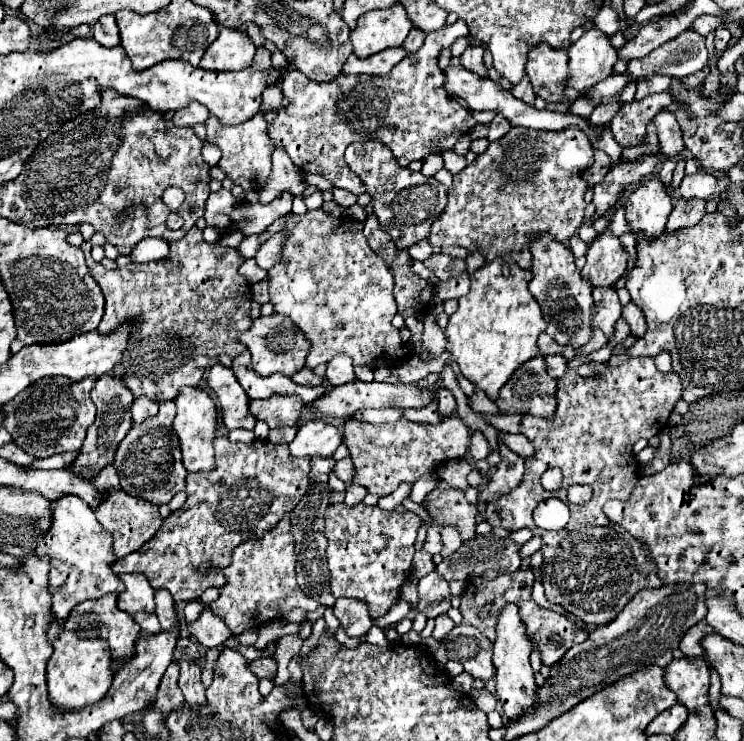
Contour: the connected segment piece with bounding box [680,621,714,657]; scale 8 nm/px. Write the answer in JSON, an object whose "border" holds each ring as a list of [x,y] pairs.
{"border":[[[700,621],[696,623],[692,629],[688,629],[688,633],[684,635],[684,639],[680,641],[680,651],[686,655],[686,657],[704,657],[704,647],[702,647],[702,639],[706,635],[714,633],[714,629],[706,623],[706,621]]]}

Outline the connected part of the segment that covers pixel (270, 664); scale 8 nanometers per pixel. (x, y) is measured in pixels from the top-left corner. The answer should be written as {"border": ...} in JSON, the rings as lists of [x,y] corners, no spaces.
{"border":[[[260,657],[260,659],[250,661],[248,669],[254,675],[258,675],[258,677],[270,677],[270,679],[274,679],[274,675],[276,675],[276,661],[268,659],[268,657]]]}

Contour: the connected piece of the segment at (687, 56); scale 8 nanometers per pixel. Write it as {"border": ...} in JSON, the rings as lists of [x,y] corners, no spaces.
{"border":[[[692,29],[682,31],[676,39],[660,45],[650,55],[630,61],[628,71],[634,79],[650,77],[650,75],[672,75],[684,77],[702,69],[708,61],[708,49],[704,45],[704,37],[694,33]]]}

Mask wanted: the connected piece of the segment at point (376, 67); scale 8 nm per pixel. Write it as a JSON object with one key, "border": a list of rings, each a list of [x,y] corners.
{"border":[[[396,47],[396,51],[380,51],[380,55],[370,55],[366,59],[360,59],[356,55],[350,55],[344,63],[342,73],[366,73],[366,75],[386,75],[398,61],[406,57],[406,51],[402,47]]]}

